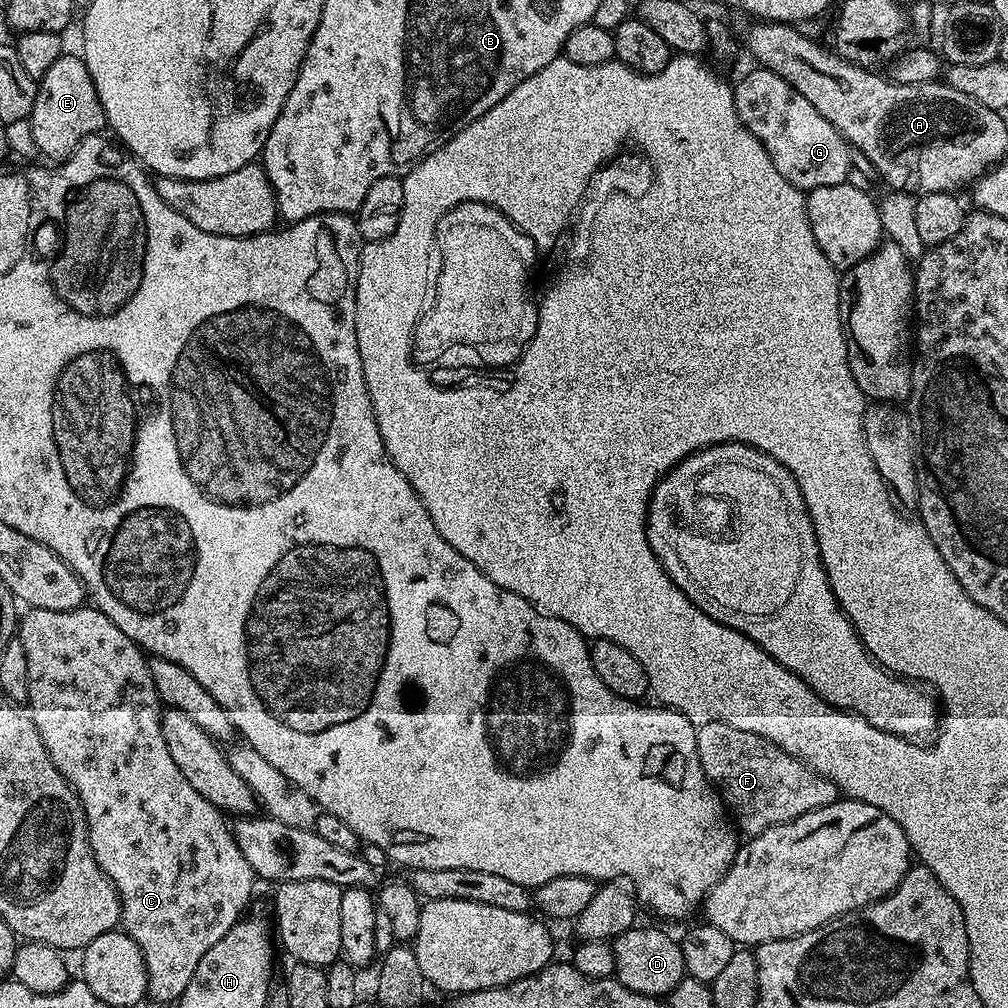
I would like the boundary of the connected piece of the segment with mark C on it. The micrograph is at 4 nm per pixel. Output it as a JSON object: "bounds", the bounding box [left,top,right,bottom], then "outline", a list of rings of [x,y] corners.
{"bounds":[18,606,258,1004],"outline":[[[81,606],[74,610],[42,610],[41,608],[28,608],[18,620],[18,639],[22,642],[22,650],[26,650],[26,666],[30,673],[30,694],[26,705],[27,711],[32,717],[34,726],[46,746],[46,754],[50,754],[50,762],[58,766],[62,778],[66,778],[68,785],[76,791],[76,797],[80,800],[80,805],[86,818],[88,827],[88,841],[92,856],[98,862],[108,880],[116,888],[116,893],[120,895],[120,924],[123,931],[127,932],[134,942],[142,950],[144,965],[148,971],[148,982],[146,992],[149,997],[168,1004],[179,1001],[180,995],[186,990],[190,983],[190,977],[194,975],[194,970],[198,962],[206,955],[206,950],[210,946],[216,945],[222,934],[230,930],[241,919],[244,907],[248,904],[248,899],[252,896],[252,887],[258,884],[258,877],[252,871],[250,862],[246,860],[246,854],[238,850],[238,842],[232,834],[229,821],[225,813],[219,812],[213,804],[206,802],[190,782],[186,782],[182,770],[178,770],[178,765],[174,763],[174,758],[170,758],[170,749],[166,746],[166,738],[162,738],[162,726],[160,725],[160,714],[162,711],[162,701],[160,695],[156,693],[154,678],[150,678],[148,669],[149,657],[143,648],[136,644],[106,614],[102,614],[94,606]]]}

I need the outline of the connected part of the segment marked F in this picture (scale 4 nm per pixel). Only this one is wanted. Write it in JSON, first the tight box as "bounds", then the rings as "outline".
{"bounds":[696,722,838,837],"outline":[[[726,722],[699,725],[696,745],[706,778],[724,801],[735,827],[741,833],[744,831],[745,837],[757,836],[762,834],[762,830],[770,830],[770,826],[790,822],[810,810],[830,806],[838,798],[834,782],[822,778],[801,760],[774,746],[774,742],[758,734],[738,730],[738,726],[726,726]]]}

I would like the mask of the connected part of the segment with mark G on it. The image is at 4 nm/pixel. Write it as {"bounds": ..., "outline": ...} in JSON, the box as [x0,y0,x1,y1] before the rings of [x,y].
{"bounds":[732,66,854,194],"outline":[[[756,66],[753,69],[740,81],[735,81],[732,89],[734,106],[740,124],[746,126],[746,130],[750,130],[762,146],[766,146],[770,162],[778,166],[778,174],[805,194],[813,192],[818,186],[845,183],[854,160],[850,145],[842,133],[826,122],[826,118],[822,118],[822,114],[818,114],[818,110],[814,110],[814,106],[810,106],[798,90],[794,90],[794,86],[790,86],[790,82],[769,68]]]}

